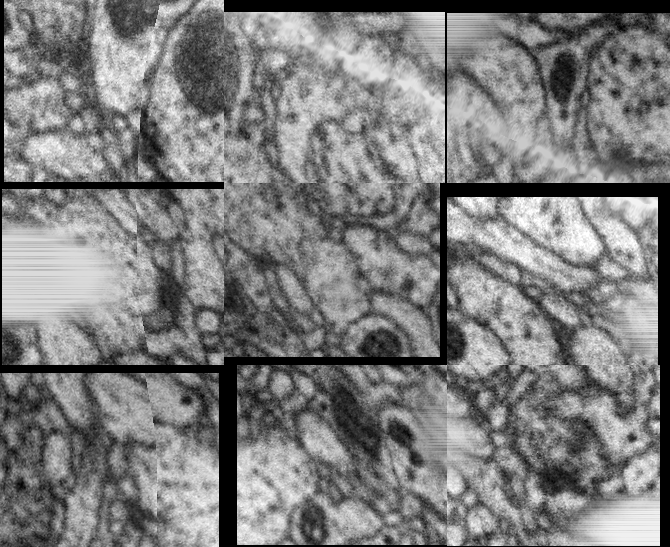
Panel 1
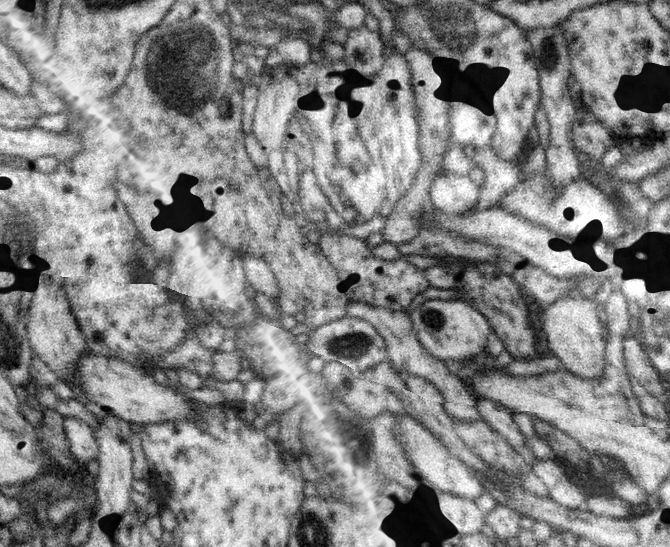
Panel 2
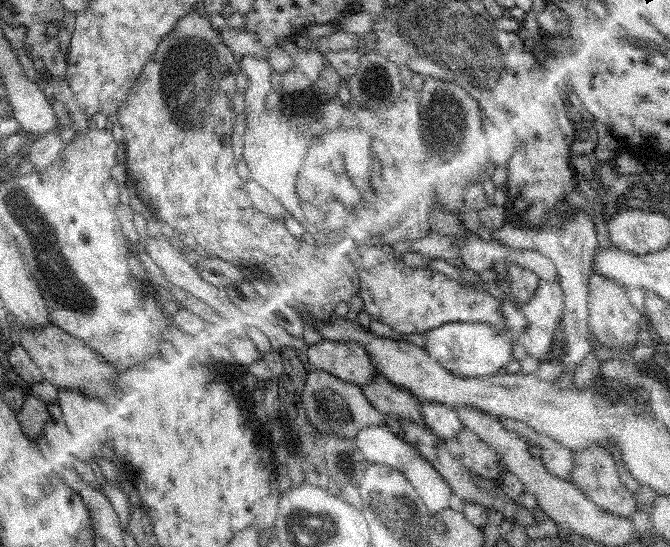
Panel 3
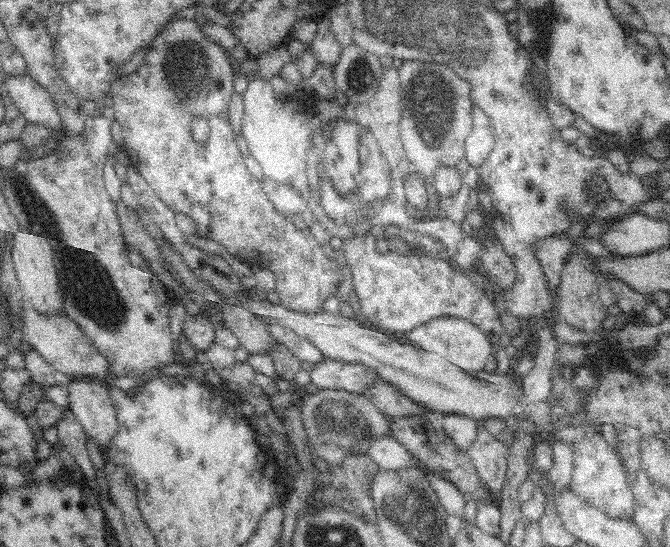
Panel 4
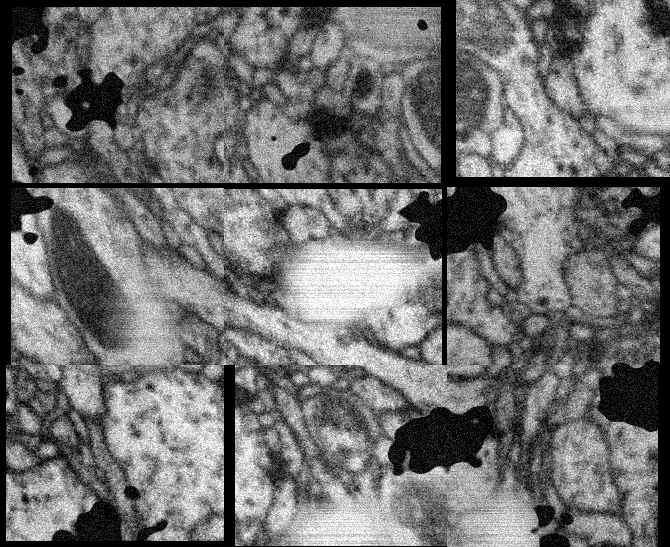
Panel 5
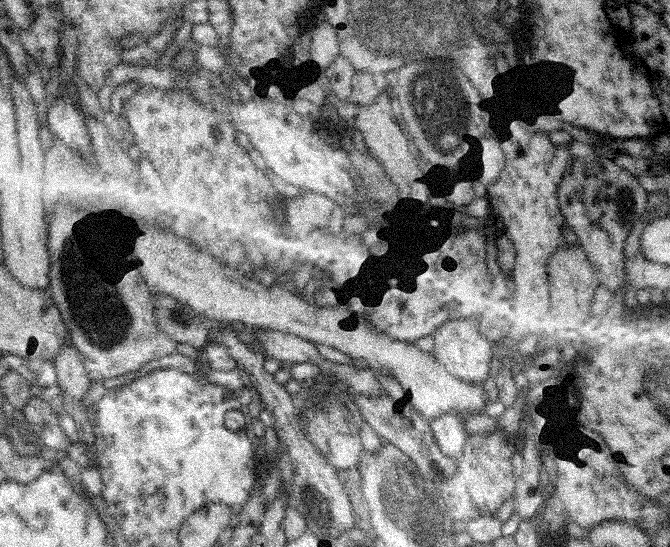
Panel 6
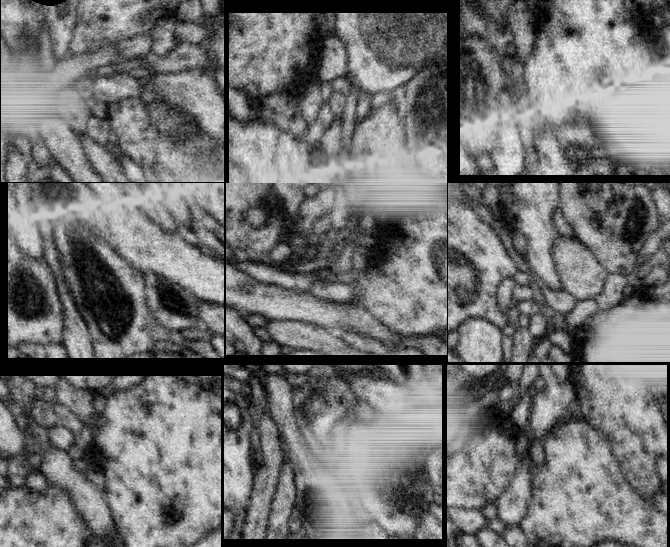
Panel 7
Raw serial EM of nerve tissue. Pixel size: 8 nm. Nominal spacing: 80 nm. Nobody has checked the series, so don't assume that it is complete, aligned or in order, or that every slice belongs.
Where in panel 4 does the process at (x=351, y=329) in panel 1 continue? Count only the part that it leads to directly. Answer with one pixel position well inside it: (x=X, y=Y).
(x=357, y=379)

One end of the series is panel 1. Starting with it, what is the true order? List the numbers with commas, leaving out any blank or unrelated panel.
1, 2, 3, 4, 5, 6, 7

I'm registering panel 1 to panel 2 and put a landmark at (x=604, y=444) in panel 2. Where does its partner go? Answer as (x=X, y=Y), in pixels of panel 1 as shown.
(x=576, y=436)

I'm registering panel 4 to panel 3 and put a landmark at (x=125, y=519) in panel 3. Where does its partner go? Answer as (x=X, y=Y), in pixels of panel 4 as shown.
(x=128, y=527)

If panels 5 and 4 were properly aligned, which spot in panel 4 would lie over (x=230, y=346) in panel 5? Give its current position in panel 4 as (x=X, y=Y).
(x=238, y=341)

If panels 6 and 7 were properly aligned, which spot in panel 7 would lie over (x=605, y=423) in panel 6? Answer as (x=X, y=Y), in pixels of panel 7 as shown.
(x=602, y=415)

